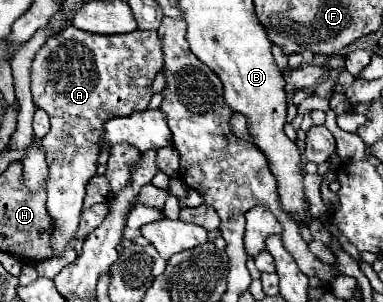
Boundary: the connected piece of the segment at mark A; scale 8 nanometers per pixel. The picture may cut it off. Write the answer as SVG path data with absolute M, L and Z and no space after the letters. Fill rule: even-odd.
M69 26L51 36L37 52L31 66L31 94L35 106L43 108L51 118L51 130L43 138L43 150L49 168L47 210L55 222L51 244L57 256L63 254L77 232L85 186L97 174L103 122L121 114L133 114L135 110L147 110L153 96L151 84L161 66L161 38L151 30L101 36Z

